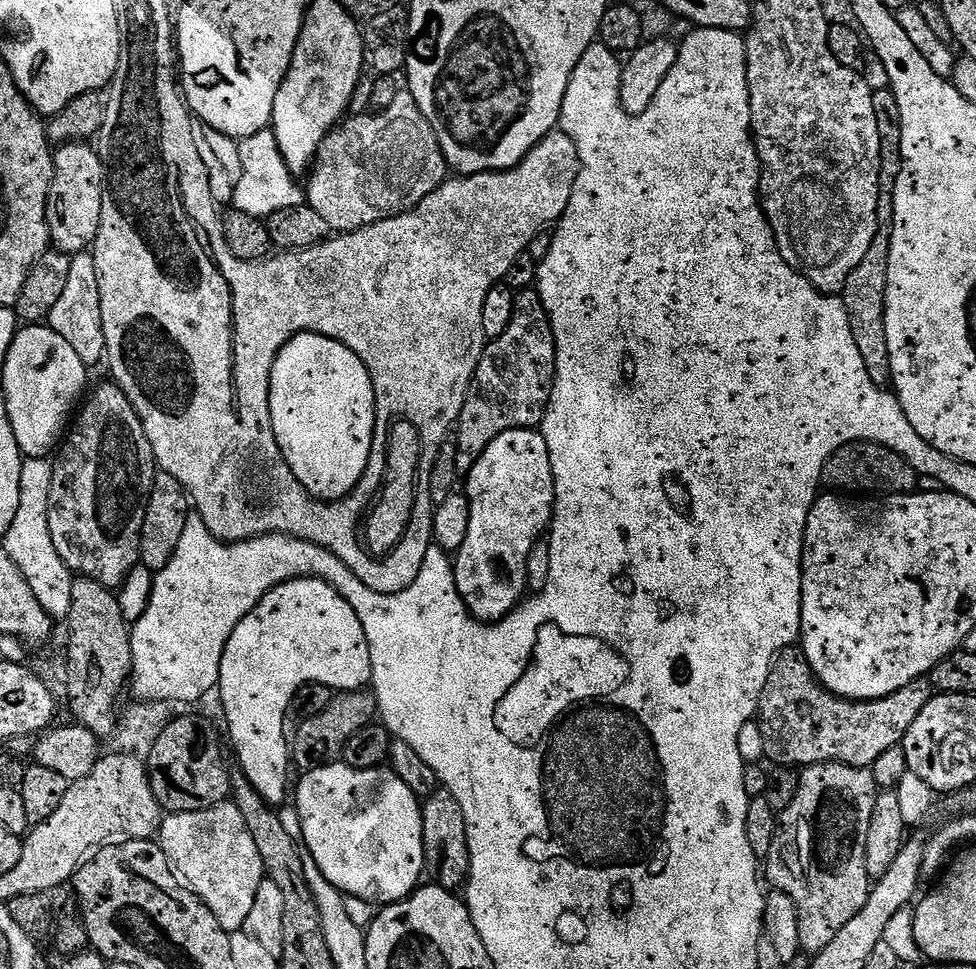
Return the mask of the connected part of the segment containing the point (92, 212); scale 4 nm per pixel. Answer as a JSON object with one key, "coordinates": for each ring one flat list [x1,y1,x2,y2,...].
{"coordinates":[[88,142,59,145,52,161,56,173,50,186,46,210,48,239,59,251,69,254,87,252,96,243,102,222,102,202,106,187,104,163,99,151]]}

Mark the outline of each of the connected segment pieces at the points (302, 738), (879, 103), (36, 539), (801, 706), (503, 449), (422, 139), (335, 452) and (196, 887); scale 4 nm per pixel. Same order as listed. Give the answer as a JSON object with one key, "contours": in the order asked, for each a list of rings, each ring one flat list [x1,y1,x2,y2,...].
{"contours":[[[361,690,358,692,342,692,333,695,330,706,322,710,322,714,314,714,314,718,300,720,296,736,290,740,290,760,296,764,300,770,311,770,320,768,324,764,339,761,344,755,346,742,358,734,367,724,373,723,377,719,378,709,376,697,371,691]],[[891,88,873,92,872,97,874,98,874,118,878,118,878,134,880,135,880,187,883,192,878,198,880,229,876,232,876,240,872,243,872,248,866,250,866,258,862,258,862,262,854,266,854,274,846,278,842,299,850,318,850,330,854,334,854,342,858,342,862,362,866,362,866,374,870,374,874,383,888,386,892,382,892,371,890,370,890,345,886,342,886,282,892,237,892,215,894,214,892,195,900,173,902,126,898,114,898,98,894,98]],[[48,458,25,459,22,466,22,482,18,490,18,514,14,514,14,522,10,522,10,530,2,537,2,547,6,554,22,570,26,582,30,582,30,590,34,590,34,598,47,610,53,621,64,622,70,610,70,590,74,574,58,558,58,550,54,550,54,538,50,538,50,486,52,485,53,461]],[[799,647,783,648,776,655,758,705,758,723,766,738,764,755,776,766,835,762,871,769,885,750,903,745,914,718,926,710,933,695,931,683,921,678,886,698,844,700,820,685]],[[515,428,494,438,467,472,466,480,470,527,466,542,454,553,456,585,475,620,495,622,509,616,525,599,530,552,552,523,556,487,543,431]],[[401,90,389,108,372,110,362,116,349,115,328,133,328,137,318,146,307,177,306,202,314,210,318,210,322,218,326,218,333,233,353,232,379,220,412,211,418,206,418,202,422,202,422,198,429,196,449,176,448,163,430,122,424,117,422,110,418,110,411,92]],[[299,332,294,338,290,338,290,342,286,342,286,346,282,346,270,374,270,418,274,426,274,438,278,438,278,446,286,458,290,470,294,470,294,478,298,478,298,482,302,482,302,486,312,499,340,500,344,496,349,496,355,488,361,487,362,481,360,479,363,478,364,472,369,471,370,450,374,442,376,391,374,390,374,382,368,373,368,367,364,365,362,358,358,358,358,354,354,354,354,350,350,350,345,344,334,338,323,336,317,332]],[[225,802,197,812,174,812,160,822,158,843,170,862,172,872,202,904,218,918,218,926,228,933,239,932,244,927,258,886,266,878,262,854,254,846,254,838,246,826,246,818,235,804]]]}

